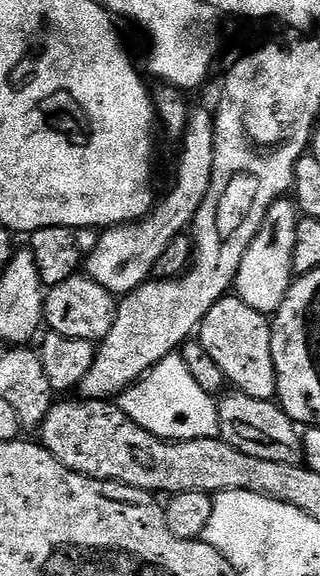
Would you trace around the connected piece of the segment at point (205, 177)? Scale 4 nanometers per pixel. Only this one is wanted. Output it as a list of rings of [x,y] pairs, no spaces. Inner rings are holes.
[[[199,108],[190,113],[187,117],[187,131],[183,133],[181,137],[181,143],[183,143],[183,149],[179,152],[179,169],[175,172],[175,189],[168,194],[167,197],[162,197],[161,203],[158,205],[157,210],[152,211],[150,214],[143,217],[142,220],[134,224],[121,224],[113,228],[109,228],[99,233],[99,241],[97,246],[94,247],[91,253],[85,256],[85,274],[89,278],[93,278],[93,282],[97,282],[101,286],[105,286],[105,290],[109,290],[116,298],[122,298],[128,296],[133,290],[137,290],[142,286],[142,284],[148,283],[152,279],[153,273],[158,269],[159,260],[165,254],[165,250],[169,246],[169,242],[173,242],[173,238],[177,238],[180,234],[186,233],[188,229],[192,227],[195,223],[195,215],[197,210],[201,210],[201,202],[205,198],[205,194],[209,194],[209,186],[211,185],[211,179],[213,178],[213,154],[215,153],[215,118],[212,109]]]

